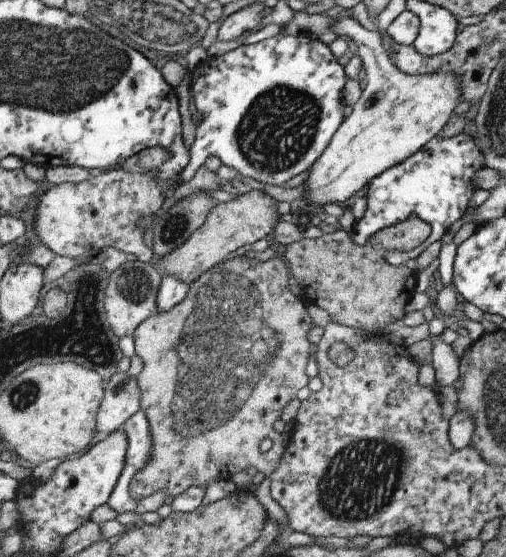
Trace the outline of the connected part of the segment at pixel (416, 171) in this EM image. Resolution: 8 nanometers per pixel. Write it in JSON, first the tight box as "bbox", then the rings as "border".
{"bbox":[351,132,486,266],"border":[[[461,132],[452,137],[433,137],[411,157],[384,170],[370,182],[366,211],[351,232],[353,243],[365,246],[377,231],[399,225],[409,216],[417,216],[431,227],[428,238],[410,251],[392,250],[387,257],[395,266],[405,265],[409,258],[416,259],[433,242],[443,241],[462,218],[478,189],[473,184],[473,176],[485,168],[485,163],[486,156],[476,136]]]}

